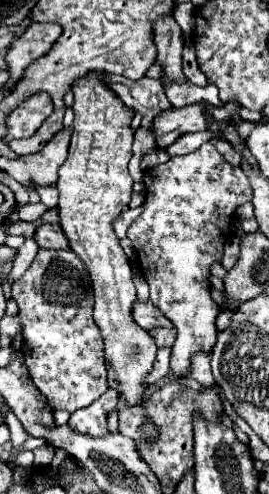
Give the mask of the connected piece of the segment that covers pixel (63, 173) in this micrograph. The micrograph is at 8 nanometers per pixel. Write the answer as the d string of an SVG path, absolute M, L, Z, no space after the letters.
M87 74L83 80L73 82L73 94L73 138L69 156L59 168L57 180L59 224L69 240L69 248L87 266L93 284L93 320L105 342L109 386L123 394L129 406L143 406L147 392L143 380L153 370L157 344L153 336L133 320L133 302L137 300L137 294L131 266L119 246L119 238L113 232L113 222L127 208L133 188L133 180L127 170L133 138L129 128L131 112L119 102L119 98L115 98L115 94L111 94L111 90L107 90L107 86L103 86L99 74Z

